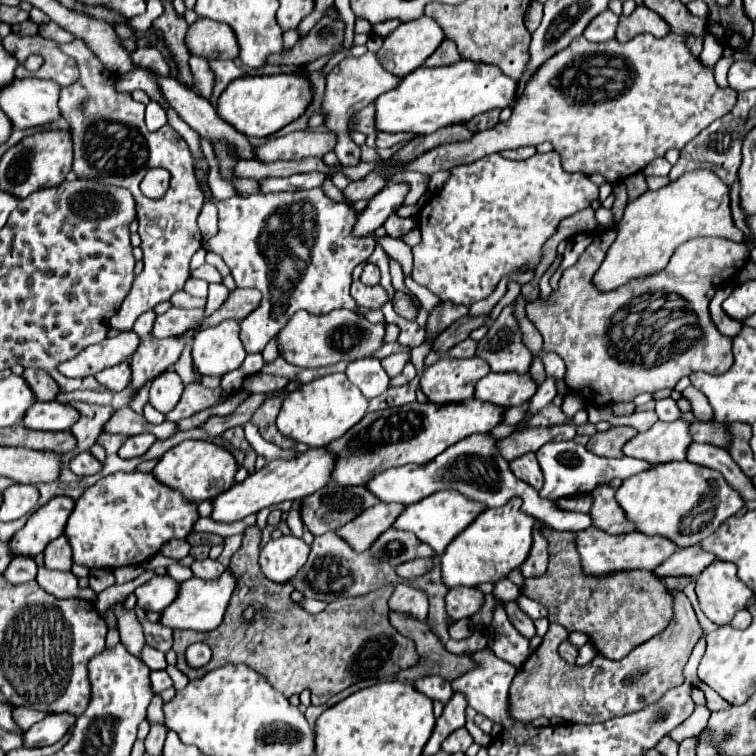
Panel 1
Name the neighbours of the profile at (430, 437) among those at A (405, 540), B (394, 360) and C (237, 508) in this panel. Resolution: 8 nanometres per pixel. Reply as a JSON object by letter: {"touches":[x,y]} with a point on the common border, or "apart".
{"A":"apart","B":"apart","C":{"touches":[333,462]}}

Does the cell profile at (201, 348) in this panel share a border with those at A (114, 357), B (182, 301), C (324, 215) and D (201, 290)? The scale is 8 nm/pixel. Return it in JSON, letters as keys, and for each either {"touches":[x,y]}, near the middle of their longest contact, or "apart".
{"A":"apart","B":"apart","C":{"touches":[240,337]},"D":"apart"}

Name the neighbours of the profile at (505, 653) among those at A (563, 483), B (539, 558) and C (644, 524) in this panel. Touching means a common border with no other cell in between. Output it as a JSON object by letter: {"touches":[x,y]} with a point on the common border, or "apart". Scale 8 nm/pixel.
{"A":"apart","B":"apart","C":"apart"}

